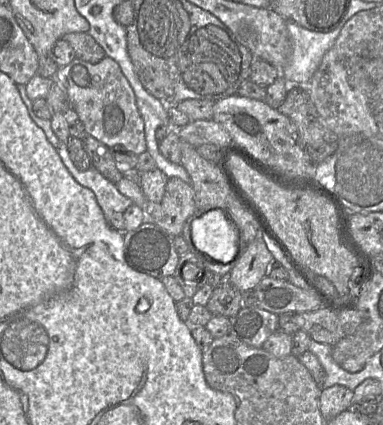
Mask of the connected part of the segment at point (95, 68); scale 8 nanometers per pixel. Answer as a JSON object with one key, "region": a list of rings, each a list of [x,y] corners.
{"region":[[[108,56],[98,63],[76,58],[67,66],[58,68],[54,80],[66,94],[87,134],[109,148],[123,146],[135,155],[147,151],[144,121],[134,91],[116,61]]]}

